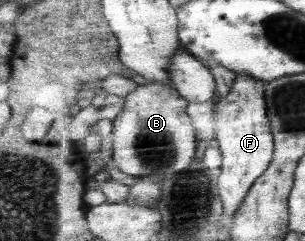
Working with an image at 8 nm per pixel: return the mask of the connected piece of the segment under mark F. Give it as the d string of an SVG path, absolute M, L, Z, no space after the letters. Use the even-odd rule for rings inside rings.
M236 73L232 91L217 102L216 119L218 119L218 141L223 149L223 167L222 174L217 181L219 193L224 203L224 216L226 220L233 219L243 207L244 200L247 199L254 184L267 172L275 160L275 134L273 133L268 102L267 102L267 84L266 80L255 78L250 74Z

